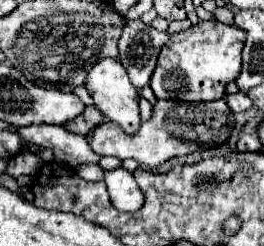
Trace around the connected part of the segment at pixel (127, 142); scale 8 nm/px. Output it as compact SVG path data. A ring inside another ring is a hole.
M223 99L209 103L183 103L183 101L157 101L153 107L153 117L141 123L135 135L123 133L119 125L105 121L89 137L89 145L99 155L113 155L123 159L135 159L139 165L155 169L165 161L181 155L195 153L199 149L213 149L229 141L235 129L235 119L231 109Z

